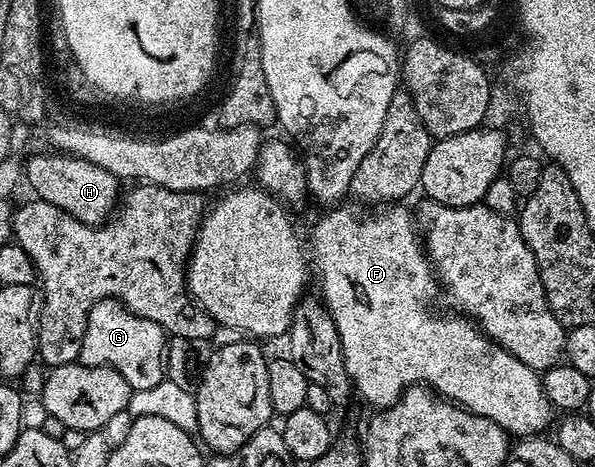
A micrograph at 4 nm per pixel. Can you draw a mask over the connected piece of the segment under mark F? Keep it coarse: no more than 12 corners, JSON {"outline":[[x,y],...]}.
{"outline":[[337,209],[309,253],[354,394],[411,385],[514,438],[554,424],[538,370],[465,315],[412,212]]}

